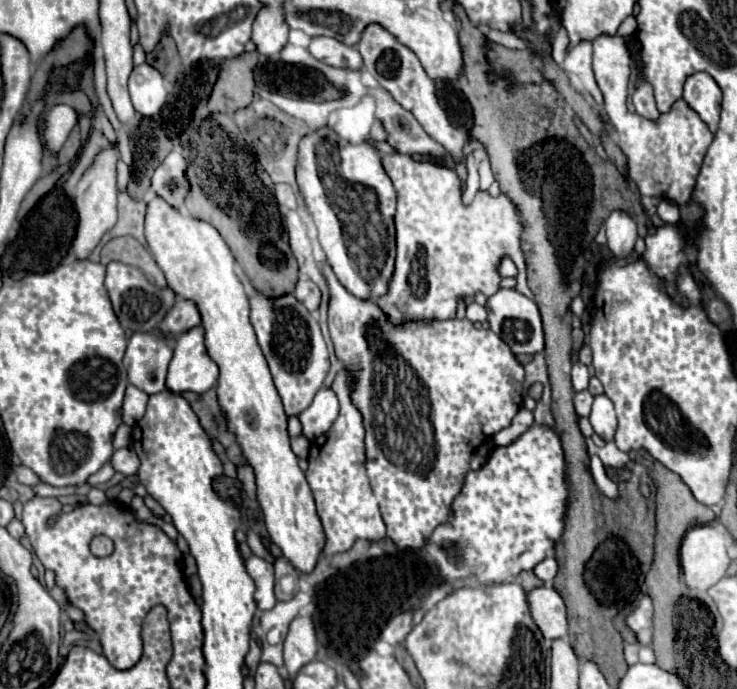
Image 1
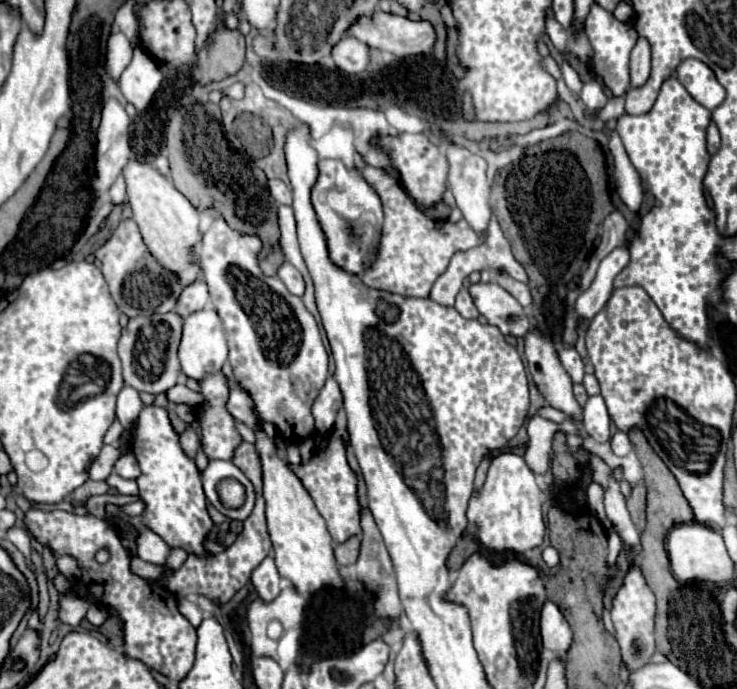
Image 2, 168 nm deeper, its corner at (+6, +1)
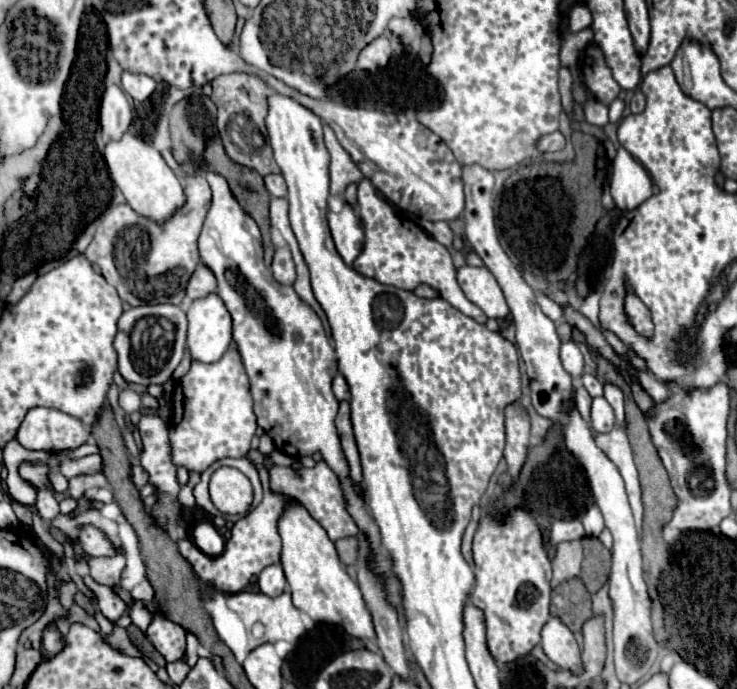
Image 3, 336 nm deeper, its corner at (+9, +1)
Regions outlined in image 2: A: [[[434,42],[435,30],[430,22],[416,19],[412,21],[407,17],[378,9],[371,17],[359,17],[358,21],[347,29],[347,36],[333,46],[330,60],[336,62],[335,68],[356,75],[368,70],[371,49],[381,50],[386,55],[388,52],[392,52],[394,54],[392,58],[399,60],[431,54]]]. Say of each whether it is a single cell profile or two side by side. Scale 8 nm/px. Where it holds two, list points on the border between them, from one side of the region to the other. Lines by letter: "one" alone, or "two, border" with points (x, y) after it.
A: two, border (347, 36), (353, 35), (371, 48)

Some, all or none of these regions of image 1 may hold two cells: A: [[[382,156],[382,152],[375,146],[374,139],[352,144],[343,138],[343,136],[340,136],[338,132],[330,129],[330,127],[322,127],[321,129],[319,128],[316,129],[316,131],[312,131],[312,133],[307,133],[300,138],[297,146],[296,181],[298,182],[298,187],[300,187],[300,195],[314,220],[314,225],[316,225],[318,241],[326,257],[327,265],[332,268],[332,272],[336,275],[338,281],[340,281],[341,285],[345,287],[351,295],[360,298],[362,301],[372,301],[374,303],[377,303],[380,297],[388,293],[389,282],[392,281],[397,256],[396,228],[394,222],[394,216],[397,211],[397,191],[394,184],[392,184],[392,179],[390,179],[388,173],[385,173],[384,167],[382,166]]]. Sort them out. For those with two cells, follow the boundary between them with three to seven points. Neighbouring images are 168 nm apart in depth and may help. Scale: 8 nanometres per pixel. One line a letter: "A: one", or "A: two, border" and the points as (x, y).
A: one

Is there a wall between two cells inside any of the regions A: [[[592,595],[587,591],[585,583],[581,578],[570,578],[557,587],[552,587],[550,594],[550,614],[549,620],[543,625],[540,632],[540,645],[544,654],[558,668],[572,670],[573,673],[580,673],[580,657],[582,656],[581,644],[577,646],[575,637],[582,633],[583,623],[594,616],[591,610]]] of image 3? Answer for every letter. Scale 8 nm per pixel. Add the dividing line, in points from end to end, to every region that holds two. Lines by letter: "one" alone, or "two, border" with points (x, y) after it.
A: two, border (551, 615), (553, 614), (558, 617), (577, 634)

